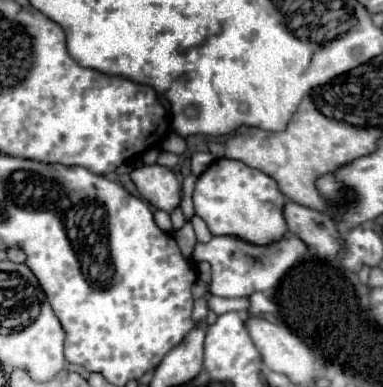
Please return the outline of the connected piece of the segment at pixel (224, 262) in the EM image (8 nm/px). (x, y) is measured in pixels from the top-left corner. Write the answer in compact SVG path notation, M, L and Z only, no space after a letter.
M214 236L208 244L198 242L194 246L194 260L202 262L208 260L212 266L212 280L208 284L208 292L212 296L224 296L224 298L240 298L248 296L252 292L266 292L272 286L278 284L278 280L284 276L288 268L294 266L296 258L306 250L304 242L300 242L294 236L286 236L282 242L272 246L252 246L248 242L242 242L238 238L230 236Z

